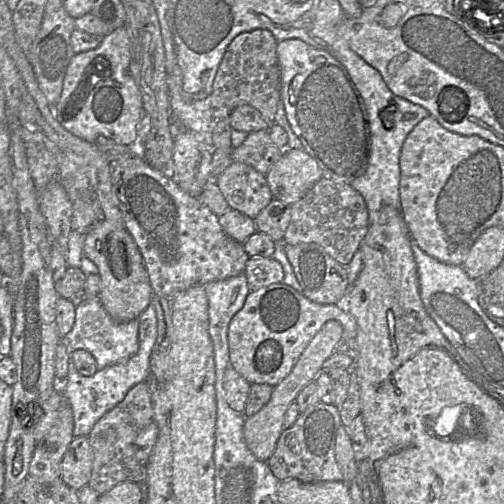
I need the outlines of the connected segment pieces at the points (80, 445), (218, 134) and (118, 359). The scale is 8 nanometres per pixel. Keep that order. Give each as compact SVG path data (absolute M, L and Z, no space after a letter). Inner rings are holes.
M88 436L75 437L62 459L60 478L70 488L80 490L91 478L93 458Z
M267 29L238 34L228 45L213 81L211 93L213 149L231 151L230 114L240 105L250 105L270 123L275 123L277 105L281 100L280 69L276 53L278 41Z
M86 297L75 311L75 321L62 339L70 350L84 349L96 360L97 370L107 366L125 362L138 351L138 319L126 323L113 320L102 306L98 297Z

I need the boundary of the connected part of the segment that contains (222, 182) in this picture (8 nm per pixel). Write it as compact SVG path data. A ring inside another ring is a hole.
M232 161L213 180L229 206L252 219L273 199L266 176L245 163Z

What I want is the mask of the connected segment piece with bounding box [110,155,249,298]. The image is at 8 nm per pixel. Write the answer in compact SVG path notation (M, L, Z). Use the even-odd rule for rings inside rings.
M142 156L111 159L110 172L125 229L140 250L154 295L171 298L192 286L204 285L244 272L249 256L243 244L225 233L219 224L218 216L199 198L192 197L173 179L152 168Z

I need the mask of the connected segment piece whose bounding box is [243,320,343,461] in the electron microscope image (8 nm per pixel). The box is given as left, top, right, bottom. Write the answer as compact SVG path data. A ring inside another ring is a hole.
M327 321L304 349L288 376L274 386L270 400L257 413L245 417L243 437L247 447L257 459L268 461L284 430L284 416L289 405L296 399L299 392L311 381L315 381L316 376L323 371L324 362L335 352L335 347L342 335L343 326L339 321Z

